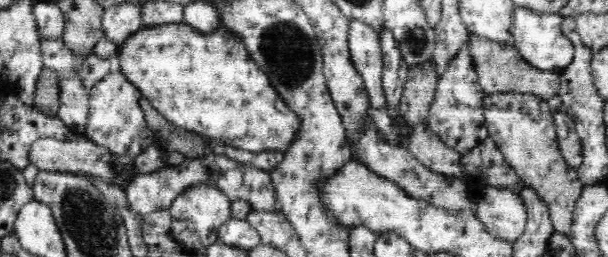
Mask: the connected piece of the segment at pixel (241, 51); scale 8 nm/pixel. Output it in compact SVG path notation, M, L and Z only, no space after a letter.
M182 22L179 25L164 26L154 28L154 30L140 30L134 36L125 40L122 50L123 61L120 69L129 78L129 81L133 82L142 91L143 96L152 102L152 106L156 110L164 114L170 122L173 122L176 126L182 126L187 131L196 132L196 134L206 134L206 136L218 140L219 145L227 144L228 146L245 150L247 153L282 153L284 155L293 148L297 138L301 136L301 132L304 130L304 118L282 98L282 95L276 90L273 83L270 82L268 76L266 76L266 73L250 58L248 49L242 42L242 39L236 34L231 34L228 30L218 28L210 34L204 34Z

